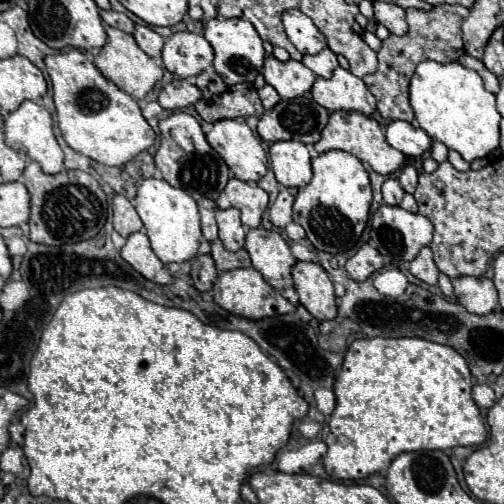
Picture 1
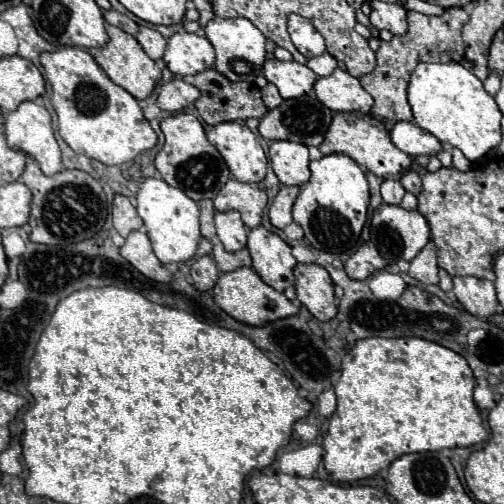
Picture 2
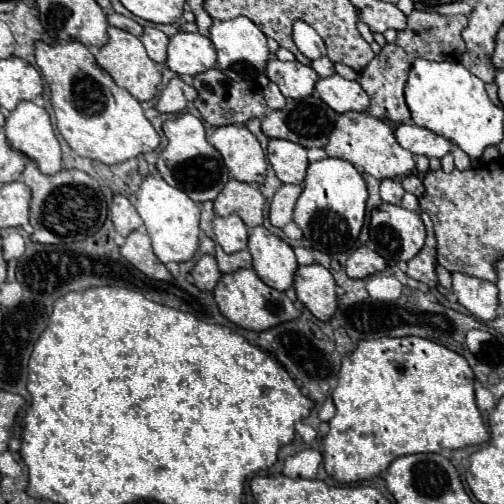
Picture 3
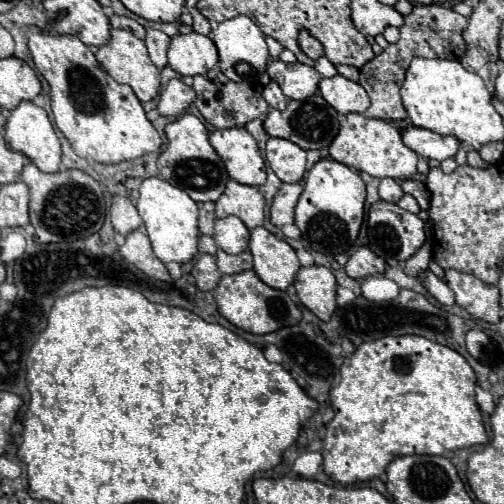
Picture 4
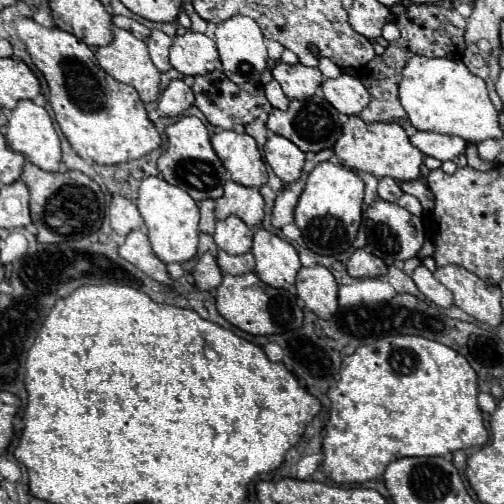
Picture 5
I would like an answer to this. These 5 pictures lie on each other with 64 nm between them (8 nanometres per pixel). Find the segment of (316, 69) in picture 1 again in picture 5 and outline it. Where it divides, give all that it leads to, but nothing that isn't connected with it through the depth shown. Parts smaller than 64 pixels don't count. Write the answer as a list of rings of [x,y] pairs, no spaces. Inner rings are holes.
[[[322,58],[318,68],[320,68],[320,72],[322,72],[326,78],[336,78],[336,76],[342,74],[342,68],[336,66],[336,64],[334,64],[332,60],[328,60],[328,58]]]

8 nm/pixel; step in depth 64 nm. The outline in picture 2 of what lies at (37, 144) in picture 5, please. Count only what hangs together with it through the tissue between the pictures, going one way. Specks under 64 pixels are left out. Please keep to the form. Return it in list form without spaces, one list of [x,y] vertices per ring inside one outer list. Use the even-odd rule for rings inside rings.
[[[22,102],[14,112],[10,112],[6,116],[6,140],[10,148],[22,150],[26,152],[26,164],[28,162],[38,162],[42,172],[46,176],[52,176],[56,172],[62,170],[62,160],[60,160],[60,148],[58,142],[54,138],[54,130],[52,130],[52,120],[50,120],[50,112],[34,102]]]

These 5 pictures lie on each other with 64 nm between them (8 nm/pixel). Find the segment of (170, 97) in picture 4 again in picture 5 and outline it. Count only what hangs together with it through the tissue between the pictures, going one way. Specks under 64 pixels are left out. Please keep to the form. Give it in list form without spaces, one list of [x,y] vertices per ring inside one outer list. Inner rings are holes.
[[[172,80],[166,90],[160,94],[158,100],[158,114],[160,116],[178,116],[194,104],[192,88],[186,86],[182,80]]]

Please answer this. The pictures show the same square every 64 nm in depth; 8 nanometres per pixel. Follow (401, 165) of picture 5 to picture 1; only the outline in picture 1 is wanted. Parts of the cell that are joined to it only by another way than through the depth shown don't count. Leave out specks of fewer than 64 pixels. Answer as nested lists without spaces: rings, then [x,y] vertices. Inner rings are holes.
[[[332,112],[330,120],[322,132],[320,142],[314,146],[316,152],[328,152],[328,150],[342,150],[348,152],[352,156],[356,156],[362,164],[368,164],[374,172],[388,176],[392,172],[396,172],[398,168],[402,168],[402,164],[406,164],[406,156],[402,152],[398,152],[396,148],[392,148],[386,142],[386,130],[382,124],[378,124],[374,118],[364,116],[360,112]]]

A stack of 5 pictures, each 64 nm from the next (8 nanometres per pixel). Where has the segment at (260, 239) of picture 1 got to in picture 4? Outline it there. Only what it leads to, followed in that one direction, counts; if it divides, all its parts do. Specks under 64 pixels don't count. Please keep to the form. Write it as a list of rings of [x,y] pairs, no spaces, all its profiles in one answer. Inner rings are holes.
[[[254,228],[250,236],[250,252],[254,256],[254,272],[276,290],[286,290],[300,268],[294,248],[270,234],[266,228]]]

